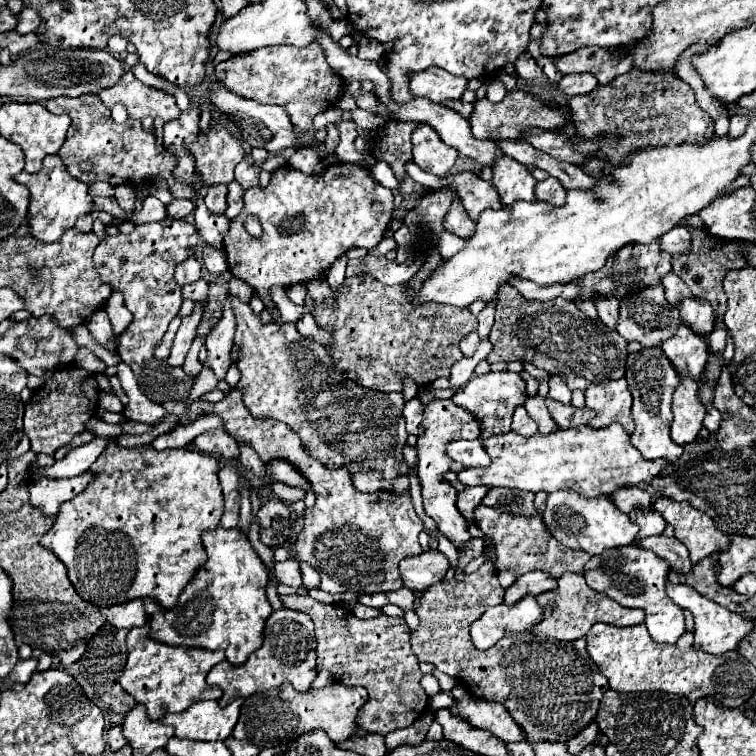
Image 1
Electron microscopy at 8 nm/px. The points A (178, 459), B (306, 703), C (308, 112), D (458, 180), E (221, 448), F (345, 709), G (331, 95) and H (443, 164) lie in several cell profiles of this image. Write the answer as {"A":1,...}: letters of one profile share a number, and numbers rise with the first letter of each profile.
{"A":1,"B":2,"C":3,"D":4,"E":5,"F":2,"G":3,"H":6}

